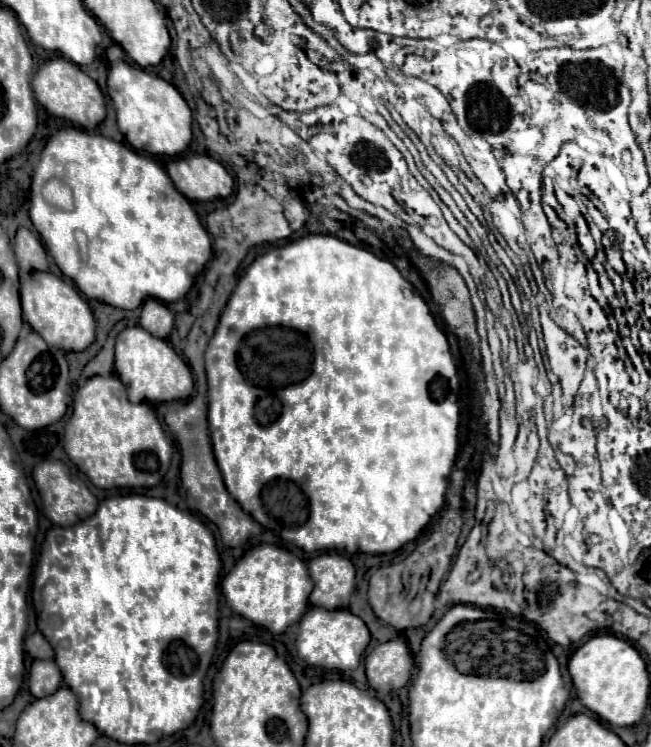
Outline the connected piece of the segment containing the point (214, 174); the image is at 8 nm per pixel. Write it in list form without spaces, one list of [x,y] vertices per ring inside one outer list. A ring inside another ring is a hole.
[[[183,156],[167,164],[167,174],[175,188],[189,200],[227,198],[233,192],[231,174],[209,156]]]

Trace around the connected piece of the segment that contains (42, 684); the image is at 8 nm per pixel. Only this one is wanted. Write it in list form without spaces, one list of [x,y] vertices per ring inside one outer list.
[[[35,660],[29,672],[29,690],[35,698],[45,698],[61,686],[61,670],[53,660]]]

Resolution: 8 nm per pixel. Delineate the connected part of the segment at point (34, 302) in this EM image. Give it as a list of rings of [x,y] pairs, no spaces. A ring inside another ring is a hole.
[[[33,272],[21,284],[21,304],[23,304],[23,318],[31,324],[31,328],[37,334],[41,334],[41,338],[49,347],[81,352],[93,344],[95,340],[93,312],[77,292],[77,288],[67,284],[59,276],[53,276],[51,272]]]

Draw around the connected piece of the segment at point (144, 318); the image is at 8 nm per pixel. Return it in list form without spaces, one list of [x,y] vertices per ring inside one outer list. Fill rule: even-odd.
[[[147,300],[139,316],[139,326],[157,338],[167,338],[173,330],[173,312],[157,300]]]

